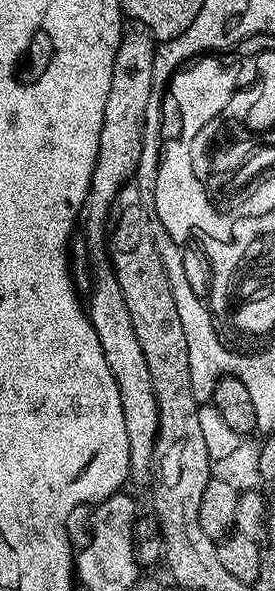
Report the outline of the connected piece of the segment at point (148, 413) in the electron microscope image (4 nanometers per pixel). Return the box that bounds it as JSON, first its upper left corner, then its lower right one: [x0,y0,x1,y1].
[84,29,158,483]

